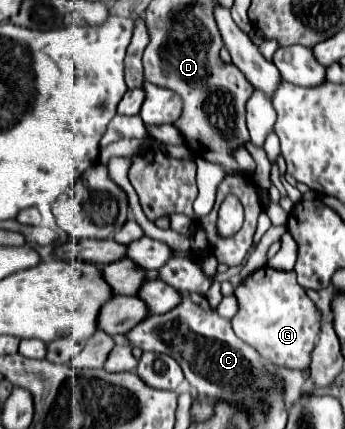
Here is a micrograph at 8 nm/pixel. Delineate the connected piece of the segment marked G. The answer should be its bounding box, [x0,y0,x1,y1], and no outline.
[231,267,321,369]

